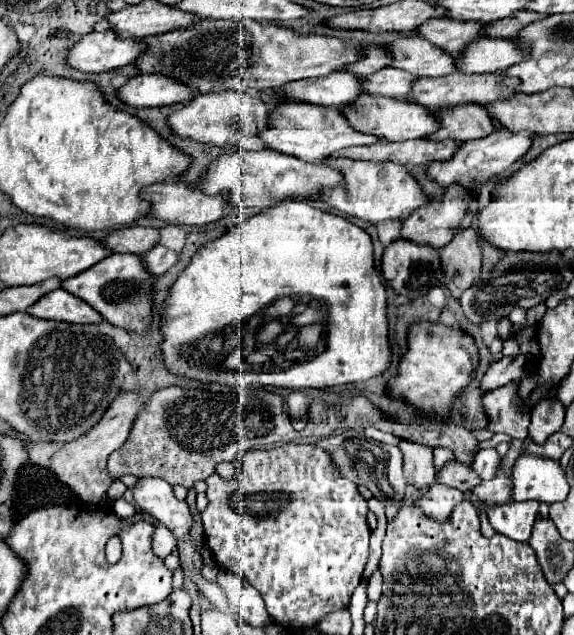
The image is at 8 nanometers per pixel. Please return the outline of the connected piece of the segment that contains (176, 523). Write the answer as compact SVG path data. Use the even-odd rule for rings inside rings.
M141 478L133 488L135 502L143 512L165 524L175 536L183 536L191 530L193 516L187 502L179 502L173 496L173 488L161 478Z

